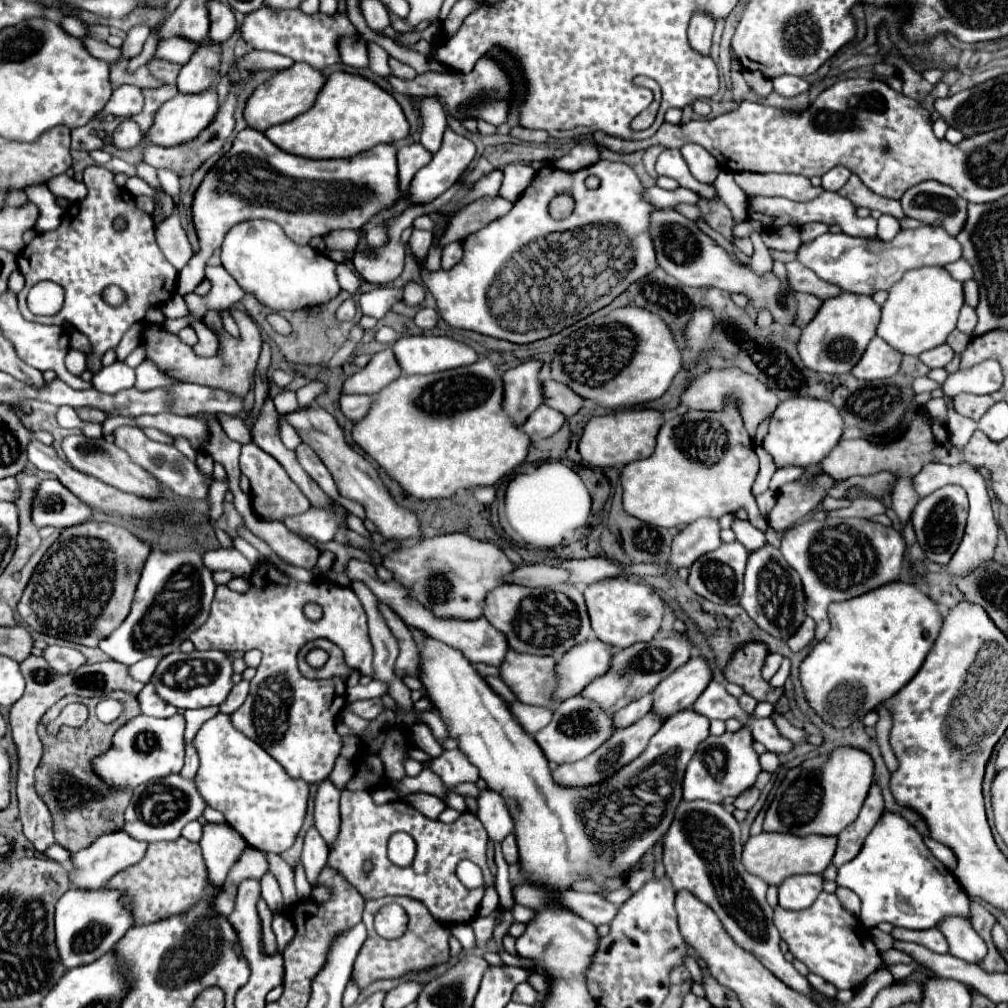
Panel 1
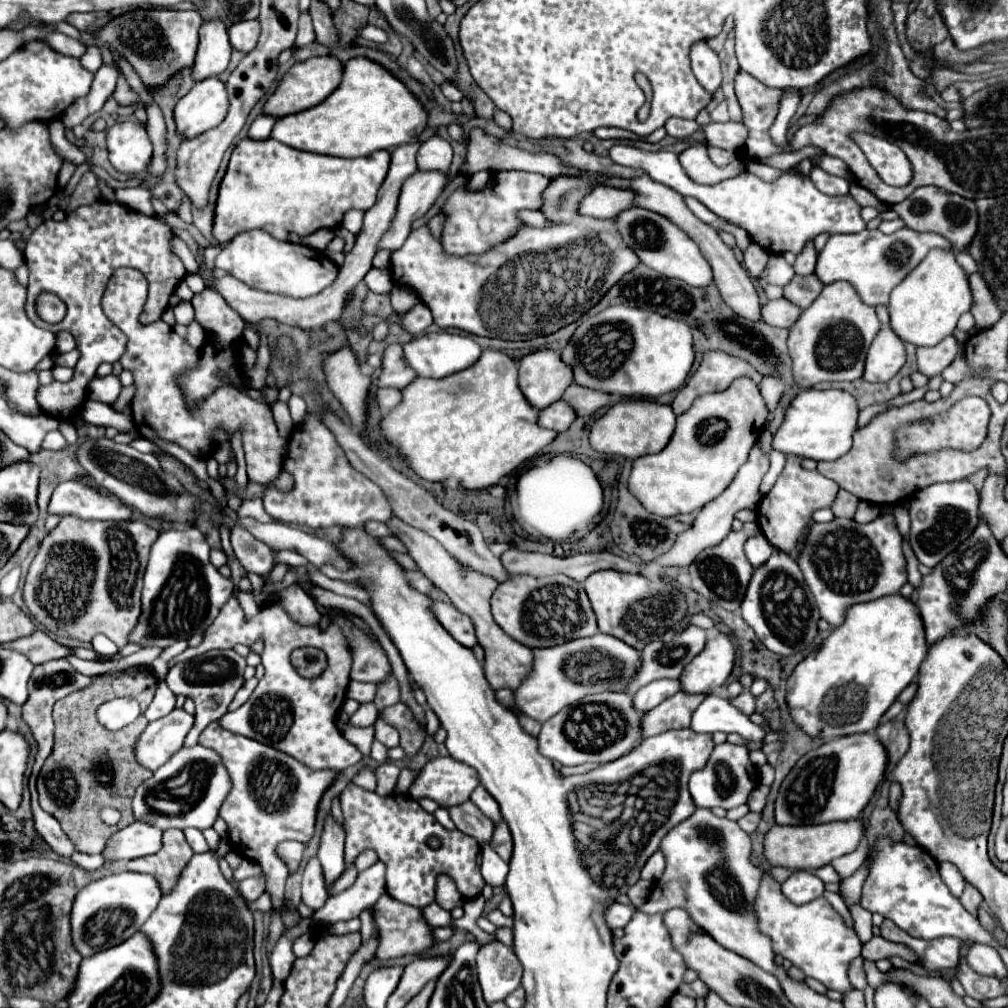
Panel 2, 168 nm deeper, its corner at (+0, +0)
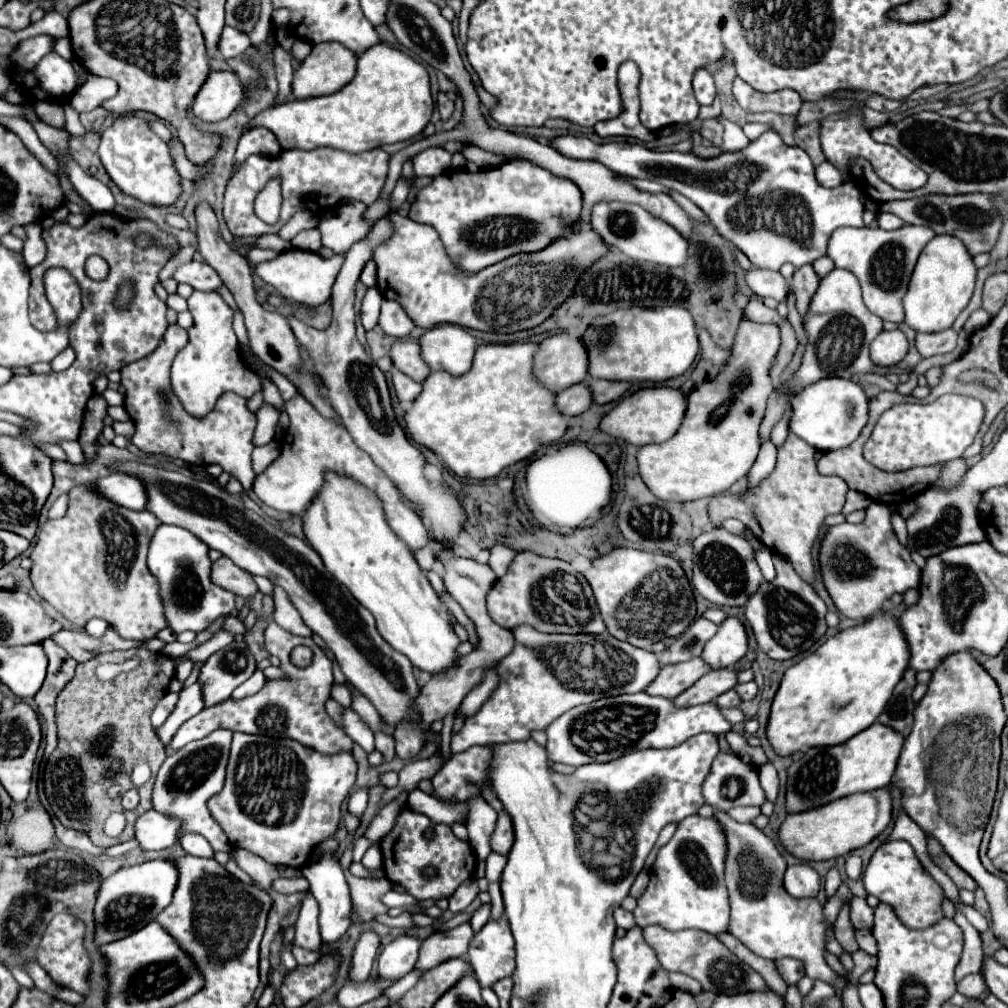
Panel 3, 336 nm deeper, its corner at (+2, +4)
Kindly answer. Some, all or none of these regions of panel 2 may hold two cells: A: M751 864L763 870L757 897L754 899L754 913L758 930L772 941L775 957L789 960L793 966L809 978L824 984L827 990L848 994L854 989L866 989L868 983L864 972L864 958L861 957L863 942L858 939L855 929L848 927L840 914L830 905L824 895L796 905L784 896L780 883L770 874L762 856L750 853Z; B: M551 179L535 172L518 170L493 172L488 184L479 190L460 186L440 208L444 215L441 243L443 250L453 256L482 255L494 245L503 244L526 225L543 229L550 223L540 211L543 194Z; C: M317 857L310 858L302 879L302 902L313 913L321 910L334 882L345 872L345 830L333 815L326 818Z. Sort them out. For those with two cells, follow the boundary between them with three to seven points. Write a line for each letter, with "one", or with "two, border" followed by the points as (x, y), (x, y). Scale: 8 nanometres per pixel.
A: two, border (860, 956), (857, 956), (847, 966), (847, 979), (855, 988)
B: two, border (539, 212), (537, 210), (521, 210), (518, 215), (527, 224)
C: two, border (317, 856), (321, 866), (324, 886), (329, 892)

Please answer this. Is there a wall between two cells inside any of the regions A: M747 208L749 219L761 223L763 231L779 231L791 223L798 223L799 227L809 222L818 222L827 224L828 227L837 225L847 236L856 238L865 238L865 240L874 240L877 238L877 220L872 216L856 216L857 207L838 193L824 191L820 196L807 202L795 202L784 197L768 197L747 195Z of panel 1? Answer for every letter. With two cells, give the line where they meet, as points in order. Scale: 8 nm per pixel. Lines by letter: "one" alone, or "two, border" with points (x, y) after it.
A: one

